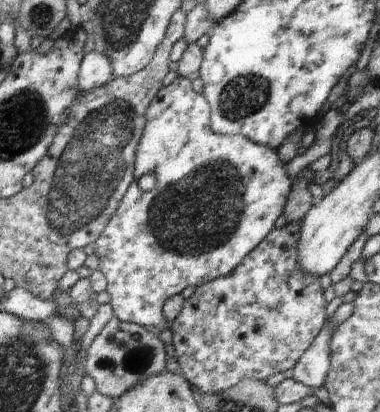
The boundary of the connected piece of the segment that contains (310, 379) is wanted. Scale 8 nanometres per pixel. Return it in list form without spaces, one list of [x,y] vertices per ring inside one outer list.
[[[327,322],[327,326],[323,328],[323,332],[315,338],[315,344],[311,346],[311,350],[307,350],[307,354],[303,354],[303,360],[299,362],[299,366],[293,370],[293,378],[323,392],[323,386],[329,378],[331,372],[331,342],[335,336],[335,322]]]

